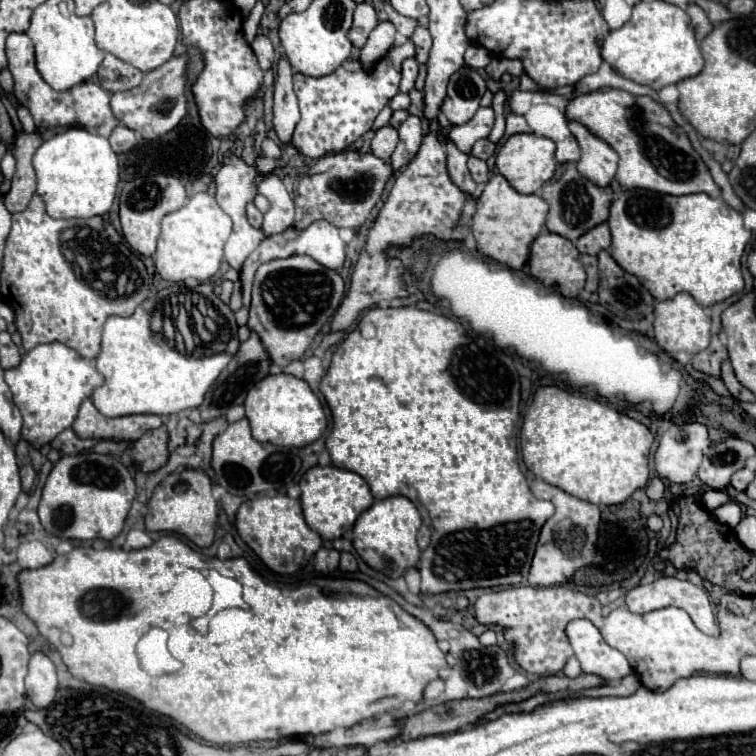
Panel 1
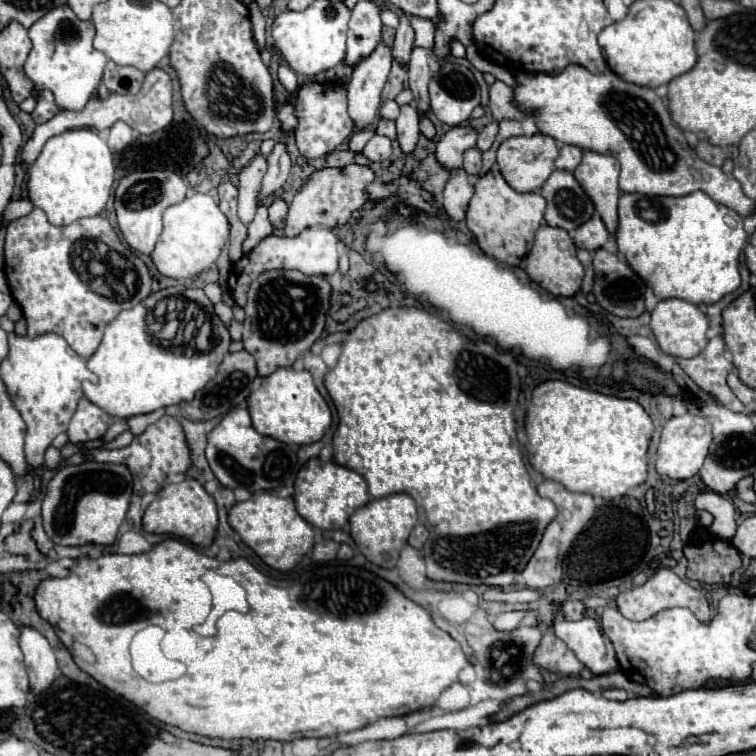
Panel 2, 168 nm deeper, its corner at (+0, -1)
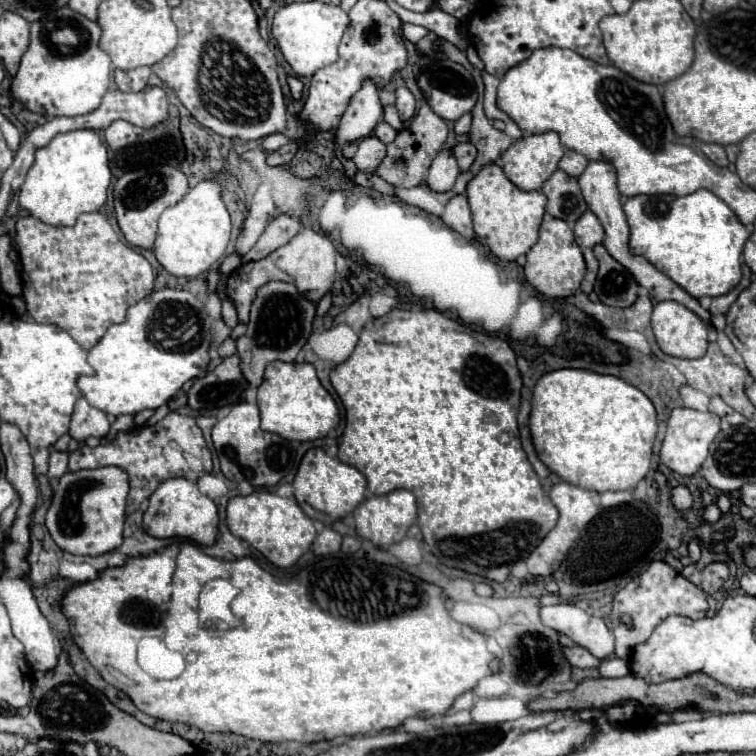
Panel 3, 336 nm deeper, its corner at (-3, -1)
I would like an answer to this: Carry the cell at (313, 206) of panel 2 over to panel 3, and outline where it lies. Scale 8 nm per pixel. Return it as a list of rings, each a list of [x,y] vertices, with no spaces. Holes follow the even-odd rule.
[[[279,215],[275,217],[267,229],[263,231],[263,235],[259,237],[259,241],[255,243],[255,247],[241,257],[241,263],[249,263],[249,261],[259,261],[263,257],[267,257],[269,253],[273,253],[275,249],[279,249],[283,243],[289,243],[297,231],[301,229],[299,219],[289,217],[289,215]]]

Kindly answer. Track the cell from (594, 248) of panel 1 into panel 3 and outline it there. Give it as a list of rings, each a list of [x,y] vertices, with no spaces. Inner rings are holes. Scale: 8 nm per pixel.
[[[587,211],[585,215],[577,219],[573,231],[575,231],[575,241],[579,243],[579,247],[595,247],[605,237],[603,225],[591,211]]]

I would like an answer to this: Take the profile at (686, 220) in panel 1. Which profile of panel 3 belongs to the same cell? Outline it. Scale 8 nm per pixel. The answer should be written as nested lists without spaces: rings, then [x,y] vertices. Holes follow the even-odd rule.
[[[697,189],[695,193],[689,193],[685,197],[637,195],[625,201],[623,211],[631,227],[631,241],[629,241],[631,253],[643,255],[645,259],[649,259],[659,271],[667,273],[677,285],[681,285],[693,297],[699,299],[703,295],[709,295],[709,297],[725,295],[741,281],[741,251],[745,241],[749,239],[749,231],[735,217],[735,213],[711,191]]]

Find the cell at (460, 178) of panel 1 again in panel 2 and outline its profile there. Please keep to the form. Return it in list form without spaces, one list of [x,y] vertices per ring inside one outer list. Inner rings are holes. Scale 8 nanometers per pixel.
[[[462,167],[454,169],[444,187],[444,209],[446,209],[448,217],[452,217],[456,221],[464,219],[472,195],[474,195],[474,187],[468,183],[466,171]]]

